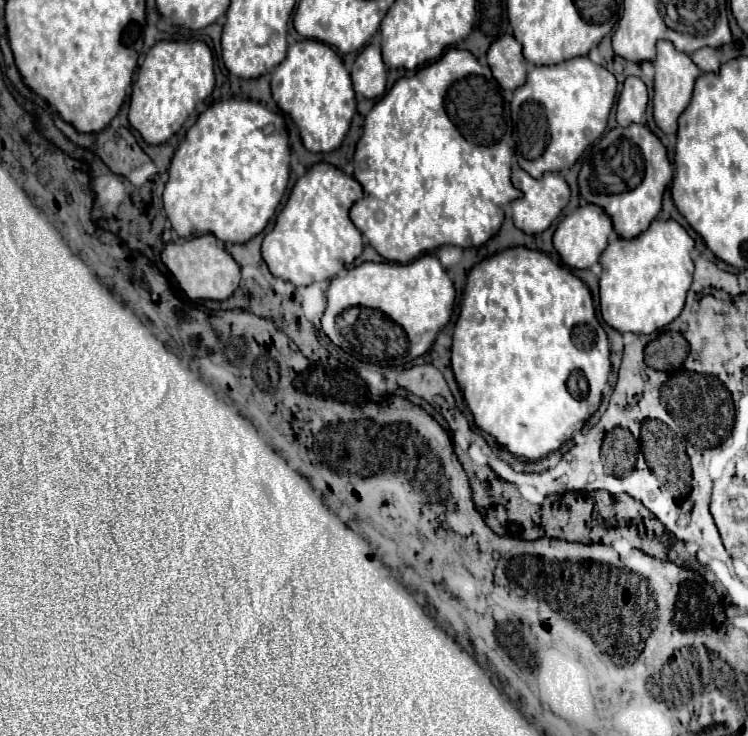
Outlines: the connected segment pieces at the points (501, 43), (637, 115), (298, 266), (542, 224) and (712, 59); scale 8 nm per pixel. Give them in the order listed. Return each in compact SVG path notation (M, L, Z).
M513 35L499 37L489 47L487 61L493 71L493 77L503 89L513 91L525 83L527 63L525 63L525 57L521 55L521 45Z
M627 77L623 83L623 91L617 101L617 123L621 127L631 123L641 123L647 109L647 87L639 77Z
M329 163L313 165L301 179L297 179L287 205L277 215L275 227L265 235L261 253L269 271L291 281L295 287L327 281L339 269L351 265L363 251L361 231L351 223L349 209L363 197L361 185Z
M521 167L513 169L513 177L511 177L513 185L523 191L521 199L515 199L511 203L513 209L513 223L517 229L521 229L523 233L529 235L537 235L543 233L553 221L555 217L561 213L561 209L569 203L569 185L565 183L565 179L559 173L545 173L545 177L541 179L533 179L529 173L525 173Z
M705 47L705 49L699 49L691 55L693 63L703 71L703 73L717 73L721 61L719 61L719 55L717 55L717 49L711 49L711 47Z

